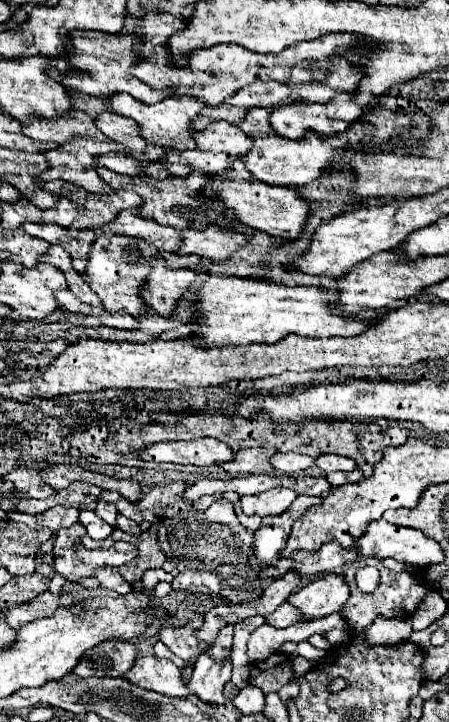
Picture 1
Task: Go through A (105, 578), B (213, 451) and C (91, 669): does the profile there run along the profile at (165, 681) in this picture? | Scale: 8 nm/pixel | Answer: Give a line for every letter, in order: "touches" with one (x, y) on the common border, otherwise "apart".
A: apart
B: apart
C: touches (131, 666)

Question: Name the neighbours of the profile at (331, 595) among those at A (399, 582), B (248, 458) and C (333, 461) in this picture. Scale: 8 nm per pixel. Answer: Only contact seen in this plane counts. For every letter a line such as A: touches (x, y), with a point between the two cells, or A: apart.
A: touches (349, 592)
B: apart
C: apart

